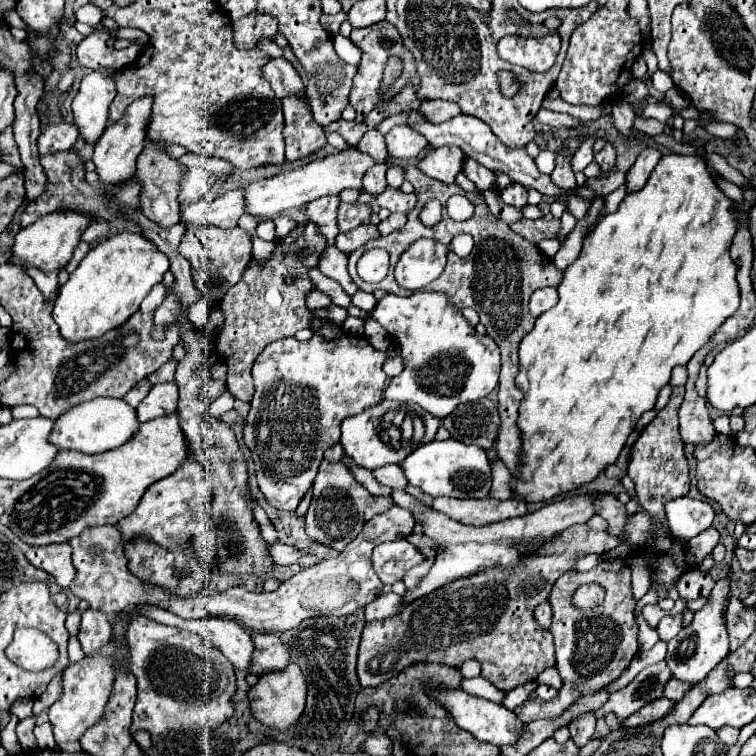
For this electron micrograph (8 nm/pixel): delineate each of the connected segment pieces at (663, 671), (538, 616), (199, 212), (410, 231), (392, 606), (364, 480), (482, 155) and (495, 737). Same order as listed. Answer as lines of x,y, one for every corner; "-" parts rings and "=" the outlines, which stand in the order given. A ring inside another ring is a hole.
664,661
642,669
626,687
612,693
610,699
598,711
594,711
594,717
604,719
608,713
614,713
622,721
624,717
642,709
646,703
660,699
670,677
672,675
=
546,602
538,605
534,610
534,618
540,626
548,630
552,621
552,609
550,604
=
244,189
228,191
214,201
196,201
182,207
182,219
186,225
214,225
232,229
244,215
=
408,165
406,167
406,181
410,181
416,189
416,197
418,197
418,203
416,207
408,213
408,221
402,229
396,229
394,233
390,235
382,235
378,239
372,239
368,241
366,245
362,245
360,249
352,251
350,253
350,263
348,263
348,271
350,271
350,277
352,281
372,293
374,289
384,289
388,293
394,293
394,295
408,295
410,291
408,289
402,289
396,279
394,279
394,265
398,261
398,257
402,255
402,251
416,239
420,237
430,237
430,239
436,239
444,245
450,245
452,237
456,237
458,233
470,233
474,237
474,249
468,257
458,257
456,253
448,253
448,263
446,263
446,269
442,271
442,275
438,279
434,279
428,289
434,289
434,291
446,291
450,295
450,301
458,307
458,309
464,309
464,307
472,307
478,311
480,315
480,323
486,327
486,333
498,343
500,351
502,351
502,371
500,371
500,385
498,385
498,413
500,413
500,437
496,441
496,451
500,455
500,459
506,463
506,467
510,469
510,473
514,475
516,469
518,469
518,457
520,457
520,451
522,451
522,439
520,439
520,431
516,427
516,419
518,419
518,407
520,407
520,401
522,401
522,391
516,387
514,383
514,377
518,373
518,345
522,341
522,337
526,333
532,331
534,327
534,317
528,309
528,301
530,301
530,295
536,291
536,289
542,289
542,287
558,287
560,281
562,281
562,271
558,271
552,263
550,257
546,257
534,243
522,239
520,235
516,235
504,221
496,219
484,197
480,193
468,193
464,189
460,189
456,183
454,185
444,185
436,179
430,179
426,177
424,173
420,173
420,169
416,169
416,165
-
452,195
466,195
474,207
476,207
476,213
470,221
454,221
448,217
446,213
446,201
452,197
-
430,199
438,199
444,207
444,213
442,213
442,221
432,227
432,229
426,229
420,221
418,221
418,213
422,211
424,203
430,201
-
372,247
384,247
388,253
390,253
390,271
388,275
380,281
380,283
366,283
358,277
356,273
356,263
358,259
364,255
366,249
372,249
=
396,593
380,595
376,601
364,605
364,617
366,621
380,621
380,619
394,617
400,611
400,603
402,603
402,597
=
348,455
342,457
342,463
346,463
348,469
352,469
352,475
354,475
354,477
356,477
356,479
358,479
370,493
374,493
374,495
390,495
390,493
392,493
390,487
384,487
384,485
380,485
380,483
374,479
372,471
354,465
354,461
352,461
=
456,115
440,125
432,125
432,123
408,123
410,129
416,129
416,133
422,133
428,141
430,147
436,145
458,145
466,155
470,155
472,159
476,159
478,163
482,163
484,167
492,169
492,171
502,171
506,173
512,181
524,185
526,189
536,189
540,191
542,195
546,197
564,197
566,199
566,207
568,207
568,213
572,213
578,221
584,219
588,215
588,209
592,205
592,199
584,199
580,195
576,195
574,191
566,191
566,189
560,189
558,185
552,183
550,175
542,175
538,171
538,167
534,165
534,159
528,157
528,153
524,149
508,149
494,133
492,129
488,129
488,125
484,125
484,121
472,117
472,115
=
448,689
448,693
440,693
440,703
444,705
444,709
448,709
448,713
452,715
452,719
456,721
456,725
468,733
472,733
478,741
486,741
492,745
514,745
524,723
506,707
492,703
488,699
476,697
466,693
464,689

